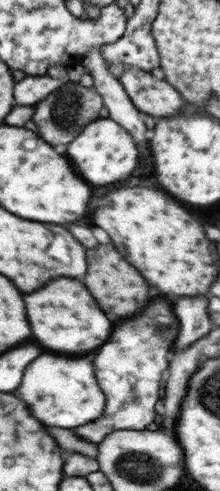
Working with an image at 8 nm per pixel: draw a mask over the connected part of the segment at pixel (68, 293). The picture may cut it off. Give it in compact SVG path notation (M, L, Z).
M53 280L53 284L45 284L41 292L25 294L25 300L29 300L29 320L33 320L33 336L37 336L37 342L49 350L61 354L87 354L97 350L113 330L113 324L105 318L93 296L77 280Z

